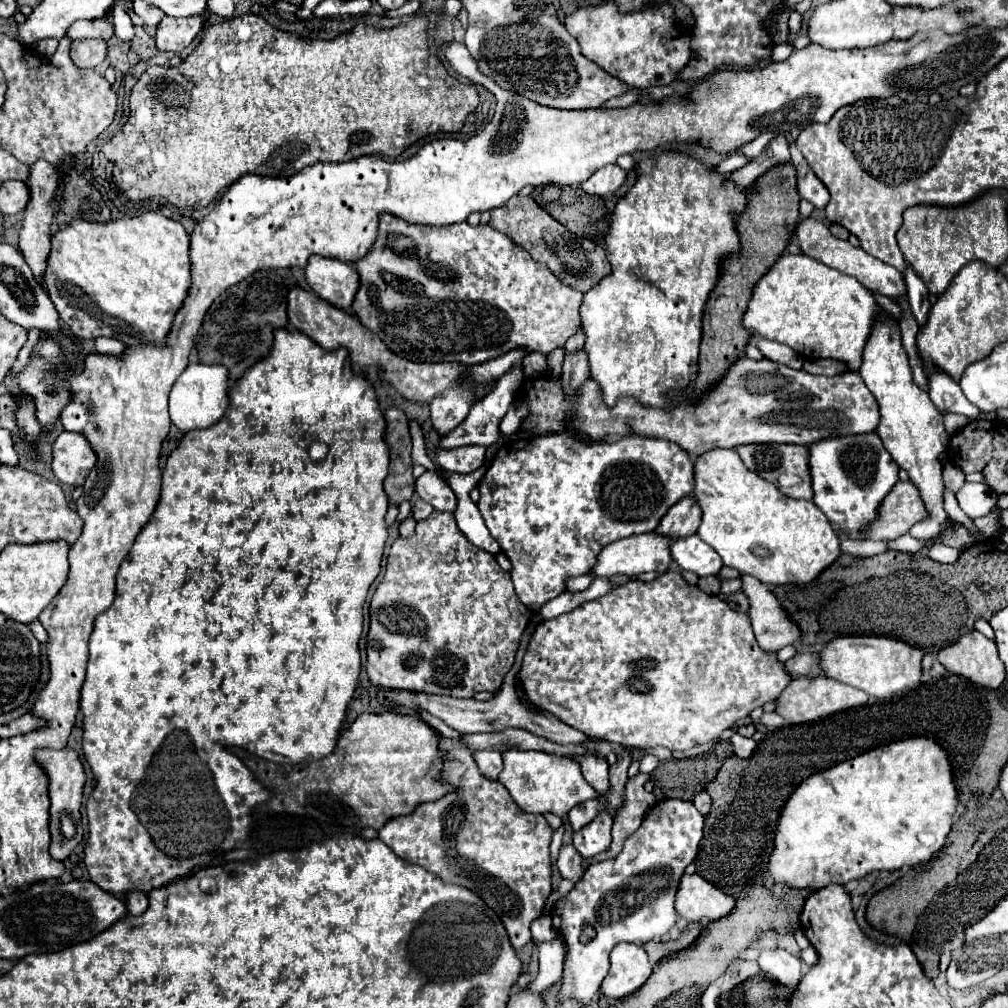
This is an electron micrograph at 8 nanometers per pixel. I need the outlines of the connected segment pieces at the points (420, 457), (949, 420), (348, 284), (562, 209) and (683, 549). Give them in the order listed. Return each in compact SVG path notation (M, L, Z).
M415 421L410 422L410 435L412 438L411 456L413 463L426 463L426 469L437 472L435 465L427 456L422 429Z
M943 412L943 416L945 416L945 428L947 428L949 434L959 432L959 430L969 422L965 416L961 416L961 414L953 414L953 412Z
M311 256L305 268L305 278L319 298L357 318L353 312L353 296L359 288L359 276L351 264L333 258Z
M545 186L543 190L537 188L535 190L535 200L541 208L545 208L555 220L559 220L565 228L569 228L569 232L579 234L583 238L591 238L595 242L601 242L609 230L609 220L611 220L611 212L605 206L605 200L599 196L591 196L587 192L581 192L579 186Z
M697 534L689 538L679 538L671 544L671 556L673 562L689 572L695 572L697 576L715 576L723 562L713 548L709 548Z

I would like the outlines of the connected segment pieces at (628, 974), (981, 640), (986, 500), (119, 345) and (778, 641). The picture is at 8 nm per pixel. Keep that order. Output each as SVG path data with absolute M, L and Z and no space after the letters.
M617 944L611 952L611 970L601 984L609 998L625 998L641 988L653 972L647 952L639 944Z
M971 630L955 644L941 648L937 660L949 672L965 676L987 688L999 688L1005 680L1005 666L995 642L977 630Z
M963 484L963 488L955 494L959 508L969 518L987 516L997 506L997 494L987 488L987 484Z
M109 337L96 338L94 343L95 350L99 354L119 356L126 348L126 345L120 340L115 340L115 338Z
M741 576L741 580L743 580L743 590L751 600L749 618L759 646L769 654L775 654L789 644L797 646L799 630L785 616L781 604L771 594L771 590L753 576Z

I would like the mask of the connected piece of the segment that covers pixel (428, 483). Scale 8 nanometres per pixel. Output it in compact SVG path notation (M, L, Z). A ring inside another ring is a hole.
M425 472L421 478L417 478L415 492L421 496L421 500L429 502L439 512L455 512L455 508L457 508L455 492L435 472Z

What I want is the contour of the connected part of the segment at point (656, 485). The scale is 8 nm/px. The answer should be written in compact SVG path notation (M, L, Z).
M551 434L551 436L535 436L535 438L525 438L519 442L509 442L503 446L503 454L497 454L491 468L487 470L487 483L481 482L479 485L480 499L477 502L479 512L485 520L485 526L489 528L491 536L499 542L503 554L511 560L513 570L511 570L511 580L515 586L515 592L519 596L519 600L531 608L531 610L539 610L545 602L549 602L551 598L557 598L561 592L565 592L565 580L571 576L583 576L589 574L589 570L595 564L597 554L601 552L603 546L621 540L621 538L629 538L635 534L645 534L645 532L653 532L659 524L659 520L667 514L667 510L677 504L681 498L685 498L687 494L693 492L693 460L687 456L687 452L683 452L677 444L665 442L665 440L651 440L651 438L643 438L643 436L625 436L623 440L617 442L593 442L593 444L583 444L573 440L567 434Z

